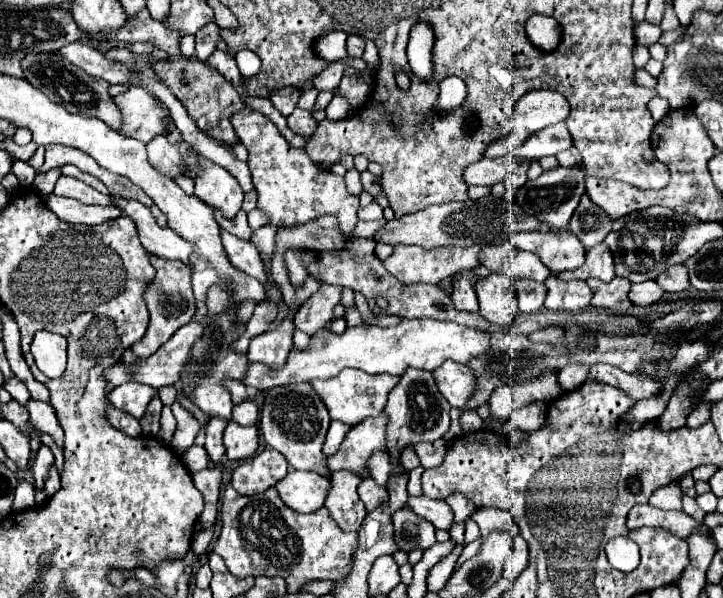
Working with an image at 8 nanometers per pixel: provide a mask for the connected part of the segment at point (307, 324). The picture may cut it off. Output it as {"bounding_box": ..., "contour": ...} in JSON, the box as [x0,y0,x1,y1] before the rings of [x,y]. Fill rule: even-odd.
{"bounding_box":[294,284,342,334],"contour":[[[322,284],[294,314],[294,326],[306,334],[316,334],[332,320],[332,310],[340,302],[342,288],[334,284]]]}

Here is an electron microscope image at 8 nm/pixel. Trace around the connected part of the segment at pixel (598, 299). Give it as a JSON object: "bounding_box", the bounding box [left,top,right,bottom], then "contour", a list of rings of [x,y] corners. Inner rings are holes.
{"bounding_box":[588,278,632,312],"contour":[[[596,278],[588,280],[588,286],[594,290],[592,306],[600,310],[612,310],[612,312],[626,312],[632,308],[632,302],[628,298],[630,282],[626,278],[614,278],[612,282],[602,282]]]}

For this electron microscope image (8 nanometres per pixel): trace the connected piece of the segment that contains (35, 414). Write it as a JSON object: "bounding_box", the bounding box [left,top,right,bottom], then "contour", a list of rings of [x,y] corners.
{"bounding_box":[26,400,64,448],"contour":[[[30,400],[26,404],[28,412],[30,412],[30,422],[36,430],[40,432],[46,432],[54,438],[54,442],[62,448],[62,442],[64,442],[64,430],[62,426],[58,424],[58,418],[56,418],[56,412],[52,408],[50,402],[40,402],[40,400]]]}

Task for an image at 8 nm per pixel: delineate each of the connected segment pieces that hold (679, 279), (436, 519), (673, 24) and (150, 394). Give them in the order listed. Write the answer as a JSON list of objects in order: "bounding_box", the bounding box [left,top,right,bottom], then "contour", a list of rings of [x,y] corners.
[{"bounding_box":[656,264,690,292],"contour":[[[684,264],[680,266],[672,266],[668,268],[664,274],[660,274],[660,278],[656,278],[656,282],[660,284],[662,290],[666,292],[684,292],[690,288],[690,282],[688,282],[688,270]]]},{"bounding_box":[406,496,452,530],"contour":[[[410,496],[406,502],[406,508],[416,512],[420,518],[432,522],[436,528],[450,530],[452,524],[452,510],[446,502],[424,498],[424,496]]]},{"bounding_box":[660,5,680,31],"contour":[[[666,5],[664,16],[662,18],[662,22],[660,22],[660,28],[662,31],[672,31],[676,30],[680,26],[680,22],[675,14],[673,5]]]},{"bounding_box":[108,380,158,418],"contour":[[[132,380],[132,382],[124,382],[124,384],[116,386],[108,394],[108,402],[114,408],[132,414],[134,418],[142,418],[142,414],[146,412],[150,400],[156,398],[156,396],[158,396],[158,388]]]}]

